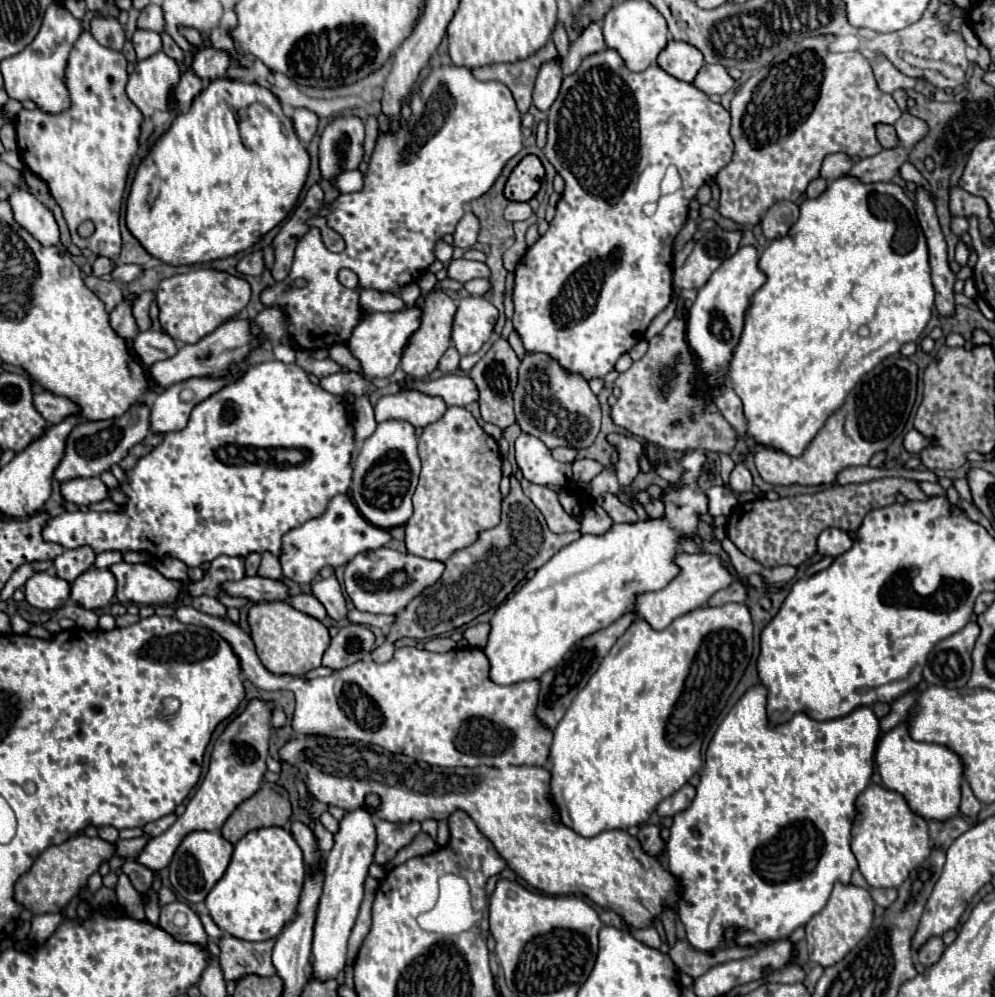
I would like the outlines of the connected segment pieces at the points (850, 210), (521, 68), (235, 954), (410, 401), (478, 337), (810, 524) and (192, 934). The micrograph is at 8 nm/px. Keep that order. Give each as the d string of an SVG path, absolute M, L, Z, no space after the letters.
M844 174L844 176L836 178L834 182L830 182L828 188L826 188L818 198L806 198L806 200L800 204L800 218L798 218L798 222L790 228L790 232L788 232L784 238L772 240L772 242L768 244L768 248L762 250L760 260L758 260L758 268L766 274L766 284L754 294L752 304L750 304L750 308L748 308L748 312L746 312L746 326L744 326L742 338L740 338L740 342L738 342L738 346L736 346L736 352L734 352L734 358L732 358L732 362L730 362L730 372L728 372L728 374L730 374L732 388L736 390L736 394L738 394L738 396L742 398L742 402L744 402L744 412L746 412L746 418L748 418L748 436L750 436L750 440L746 442L748 448L752 450L752 444L768 444L768 446L772 446L772 448L780 448L782 452L788 452L790 456L800 456L800 452L804 452L804 448L810 444L810 440L816 436L816 432L824 426L824 420L826 420L832 412L836 412L836 408L840 408L840 404L844 402L844 398L848 396L848 392L856 386L856 380L860 380L860 376L864 376L866 372L870 372L870 370L872 370L876 364L880 364L880 360L884 360L886 356L896 354L904 342L914 342L914 340L922 334L922 330L926 328L926 324L928 324L928 320L930 320L933 314L935 299L935 291L930 276L930 266L928 266L928 246L926 246L924 232L922 232L922 228L920 228L920 222L918 222L918 218L916 218L916 204L906 196L906 192L904 192L898 184L892 184L892 182L872 182L872 184L864 184L864 182L858 180L856 176Z
M550 42L546 44L540 52L528 56L526 60L520 60L520 62L512 62L512 64L504 64L504 70L498 70L500 78L504 78L504 84L512 90L514 94L514 100L518 104L518 110L522 114L528 112L530 104L532 104L532 90L534 90L534 80L536 80L536 74L540 70L540 66L546 62L546 60L552 60L556 58L558 52L556 52L556 46Z
M224 934L218 942L218 962L224 968L226 980L240 980L240 976L246 976L248 972L256 972L258 976L272 976L276 972L272 964L274 942L276 940L246 942Z
M408 390L394 396L382 396L374 406L376 422L384 422L390 418L408 420L412 426L428 426L440 420L446 412L446 402L440 396L430 396L420 390Z
M482 296L462 298L452 324L454 348L460 354L478 352L484 346L484 342L488 342L496 318L498 318L498 310L490 300Z
M886 478L848 486L834 484L814 494L798 494L778 500L752 500L738 504L738 508L730 514L726 532L742 554L768 568L782 564L800 566L816 552L816 540L822 530L834 526L840 530L856 532L856 528L860 528L862 524L862 518L872 508L892 504L896 500L896 492L902 492L908 500L926 500L924 492L912 480L902 478Z
M170 902L162 906L160 926L172 936L176 936L176 940L196 942L196 944L206 946L208 936L202 928L202 922L198 914L186 902Z

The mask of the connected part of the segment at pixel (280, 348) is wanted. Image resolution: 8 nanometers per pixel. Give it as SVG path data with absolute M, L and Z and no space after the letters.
M282 343L273 345L273 354L278 361L290 364L296 361L296 351L290 346Z

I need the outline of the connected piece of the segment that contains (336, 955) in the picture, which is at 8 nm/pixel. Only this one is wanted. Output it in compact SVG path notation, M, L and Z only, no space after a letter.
M370 794L364 800L362 808L346 812L334 834L334 848L324 860L324 884L322 896L318 900L316 924L314 924L314 942L312 942L312 976L320 980L336 978L346 962L346 944L352 932L358 908L364 898L364 882L368 878L368 868L374 862L376 852L376 826L374 812L380 806L380 796Z

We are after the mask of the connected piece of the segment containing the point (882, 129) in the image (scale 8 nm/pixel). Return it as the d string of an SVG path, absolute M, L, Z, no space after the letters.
M876 124L876 138L884 148L896 146L896 132L892 124Z

